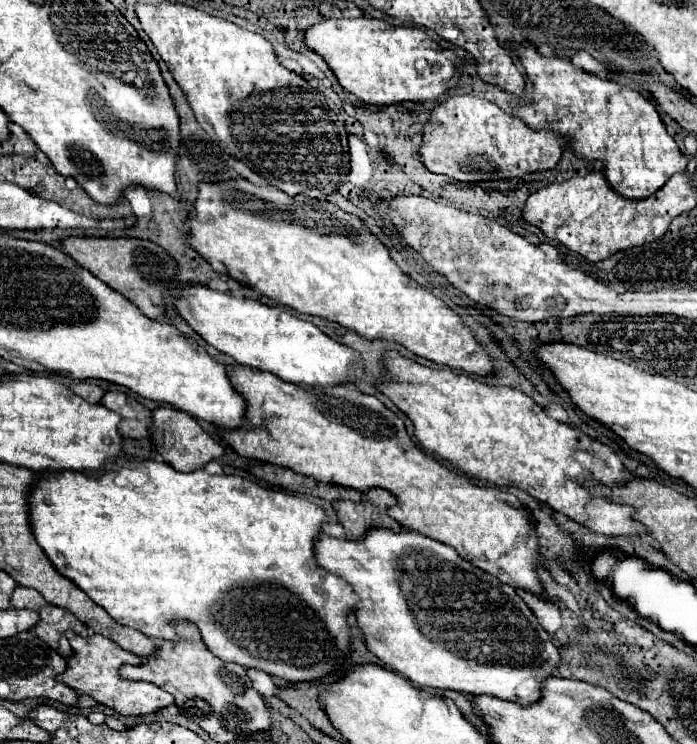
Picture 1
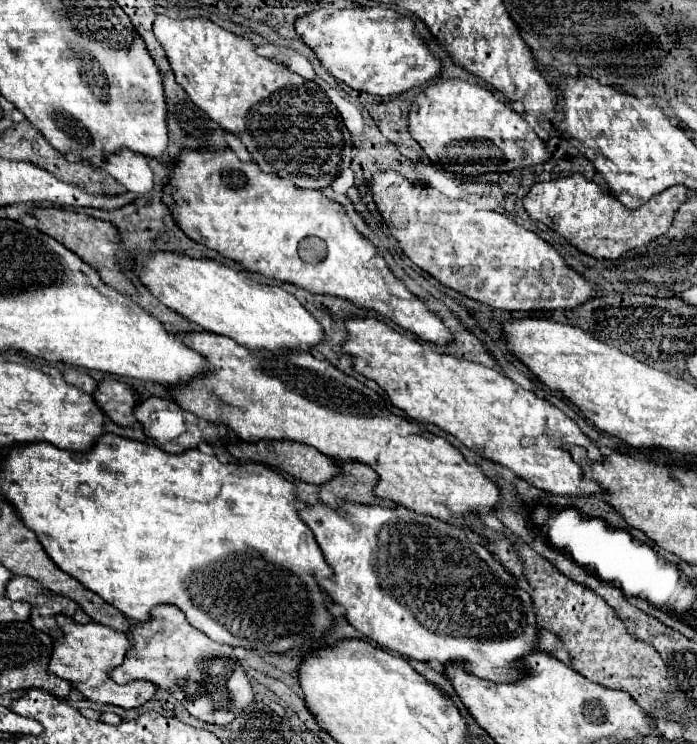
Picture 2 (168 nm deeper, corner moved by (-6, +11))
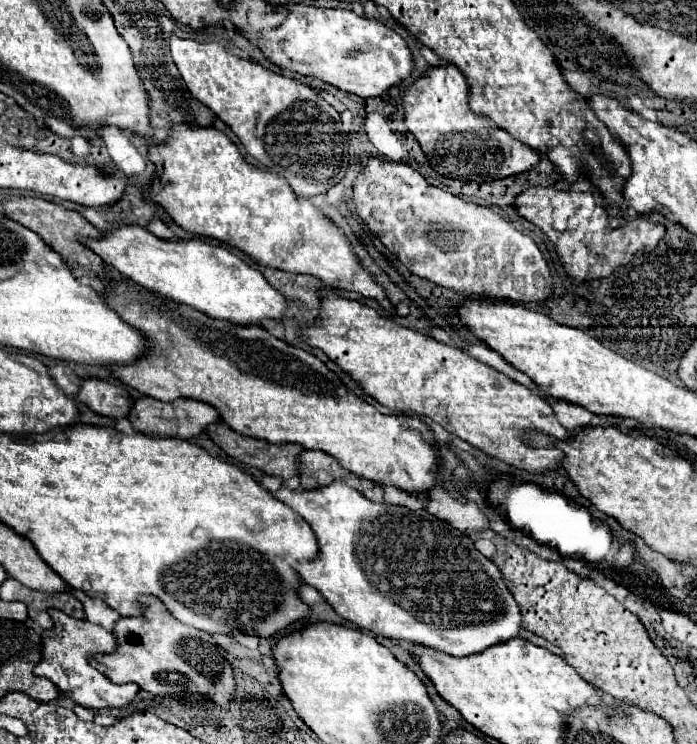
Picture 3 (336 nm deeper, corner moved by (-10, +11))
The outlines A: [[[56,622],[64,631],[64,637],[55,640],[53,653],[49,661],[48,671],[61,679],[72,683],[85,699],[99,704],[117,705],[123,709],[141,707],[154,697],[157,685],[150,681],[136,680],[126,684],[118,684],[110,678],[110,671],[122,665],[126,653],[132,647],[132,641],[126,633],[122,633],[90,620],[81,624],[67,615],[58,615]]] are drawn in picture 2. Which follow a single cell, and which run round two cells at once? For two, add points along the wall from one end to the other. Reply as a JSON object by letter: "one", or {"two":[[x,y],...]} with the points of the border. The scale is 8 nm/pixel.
{"A":"one"}

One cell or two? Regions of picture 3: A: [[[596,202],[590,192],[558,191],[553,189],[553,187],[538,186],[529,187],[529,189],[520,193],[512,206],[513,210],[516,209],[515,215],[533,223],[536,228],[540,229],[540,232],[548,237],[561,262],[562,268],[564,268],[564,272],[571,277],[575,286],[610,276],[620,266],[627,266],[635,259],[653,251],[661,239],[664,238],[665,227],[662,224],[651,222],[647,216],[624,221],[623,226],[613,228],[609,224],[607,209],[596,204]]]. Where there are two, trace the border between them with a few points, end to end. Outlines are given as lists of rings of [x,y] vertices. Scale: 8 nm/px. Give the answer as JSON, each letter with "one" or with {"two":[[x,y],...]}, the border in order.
{"A":"one"}

